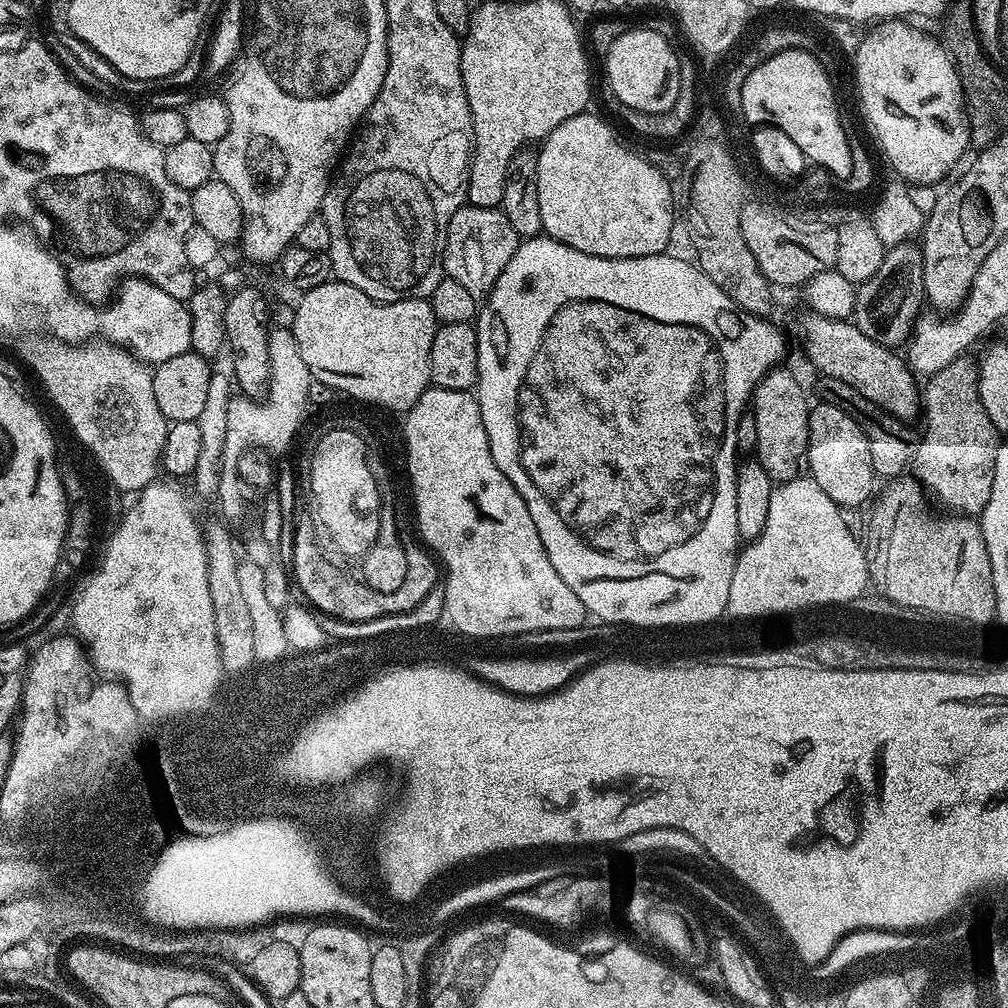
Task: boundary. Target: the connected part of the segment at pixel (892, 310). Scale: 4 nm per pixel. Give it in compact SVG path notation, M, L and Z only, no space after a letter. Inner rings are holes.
M912 242L894 244L885 251L882 264L878 270L875 270L873 276L857 287L852 316L855 324L858 326L858 330L862 330L862 334L866 334L866 338L874 338L874 342L896 350L901 346L907 345L908 339L912 337L912 329L915 328L917 320L922 315L920 303L923 305L925 300L924 259L919 247Z

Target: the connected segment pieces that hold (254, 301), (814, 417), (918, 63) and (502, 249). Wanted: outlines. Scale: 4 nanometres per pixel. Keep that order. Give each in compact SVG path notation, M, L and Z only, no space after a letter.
M237 288L227 297L225 338L227 347L236 351L232 360L231 375L235 387L247 400L265 400L270 386L270 352L268 350L268 300L256 288Z
M823 402L811 405L808 413L806 468L814 482L818 482L818 486L822 486L823 492L830 497L830 502L834 502L840 509L863 509L873 499L874 473L870 442L862 426L858 426L858 422L854 422L846 410L838 410L838 406Z
M888 24L888 28L879 28L876 36L862 40L854 55L854 67L859 111L864 111L869 126L876 131L889 166L909 185L938 183L970 148L963 88L949 49L941 41L920 36L913 28Z
M468 204L452 215L448 223L444 247L444 274L447 279L466 286L470 294L487 297L489 290L498 282L498 274L510 262L518 243L514 226L500 208L479 208Z

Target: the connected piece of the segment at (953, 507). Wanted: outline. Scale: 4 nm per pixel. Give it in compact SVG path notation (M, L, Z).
M965 354L959 356L954 362L950 362L950 366L946 366L942 370L938 370L934 375L927 377L922 384L922 420L924 416L924 436L919 437L916 446L916 458L914 461L914 475L921 484L924 485L924 491L933 501L936 500L944 508L949 508L949 513L959 514L962 516L979 517L984 511L986 502L990 502L990 490L994 486L994 462L998 458L998 450L1002 443L1002 433L994 426L994 422L990 422L990 414L986 414L986 406L982 406L982 398L978 394L978 378L980 377L980 369L975 359L971 360L971 355Z

